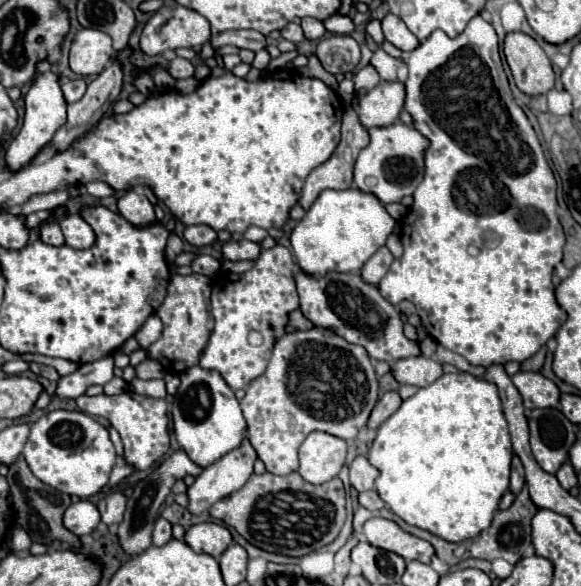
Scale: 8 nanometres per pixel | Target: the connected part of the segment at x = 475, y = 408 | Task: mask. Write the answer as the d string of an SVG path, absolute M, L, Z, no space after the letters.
M444 373L440 379L436 379L432 385L428 387L422 387L418 389L412 397L404 399L400 409L390 415L380 427L378 427L378 433L376 433L376 439L372 441L372 447L370 447L370 453L368 453L368 461L380 471L380 477L376 479L376 489L380 493L380 497L384 499L384 503L398 515L402 517L408 525L416 525L420 529L426 529L446 541L452 541L452 543L458 543L458 541L464 541L464 539L472 539L476 537L480 531L484 531L492 517L494 517L494 511L498 509L498 503L500 503L500 497L506 493L508 489L508 483L510 483L510 463L512 463L512 443L510 443L510 433L508 433L508 423L504 419L504 411L502 411L502 401L500 401L500 395L498 395L498 387L482 377L474 377L470 373Z

